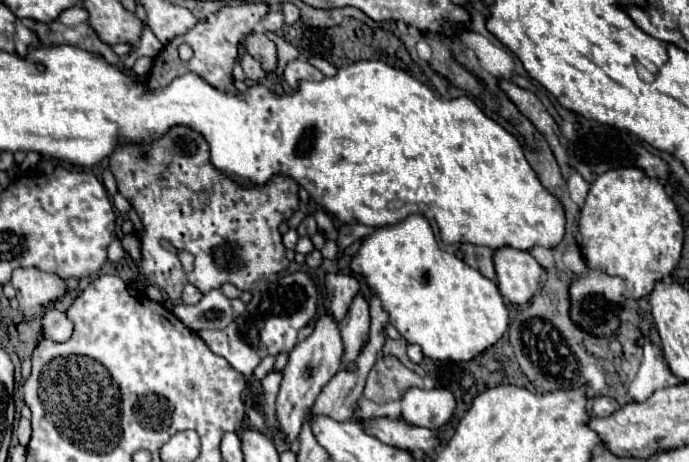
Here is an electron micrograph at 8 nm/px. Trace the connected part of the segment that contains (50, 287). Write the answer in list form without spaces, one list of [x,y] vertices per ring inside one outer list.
[[[16,268],[12,274],[16,300],[26,322],[34,320],[34,306],[48,306],[66,296],[68,288],[60,276],[40,272],[38,268]]]

